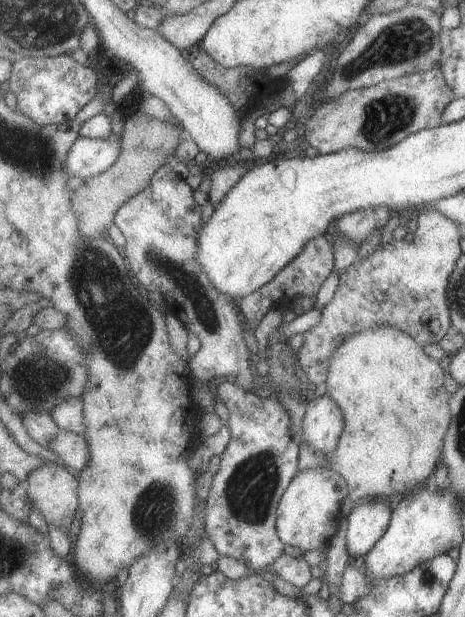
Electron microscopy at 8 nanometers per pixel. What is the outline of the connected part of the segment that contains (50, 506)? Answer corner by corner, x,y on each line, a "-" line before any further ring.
51,461
37,469
27,480
30,484
29,494
35,509
39,509
52,526
58,526
63,531
72,532
75,521
81,516
82,504
80,503
80,477
64,465
64,462

